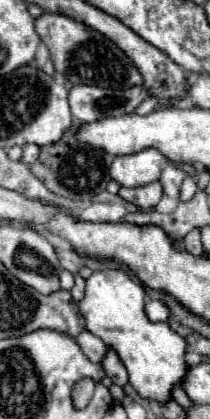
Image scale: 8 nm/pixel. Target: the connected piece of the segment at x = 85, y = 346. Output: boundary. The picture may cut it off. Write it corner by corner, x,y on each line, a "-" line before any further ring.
83,331
77,339
77,345
83,349
83,353
93,361
93,363
101,363
103,357
107,355
107,347
101,339
97,339
93,333
89,331

